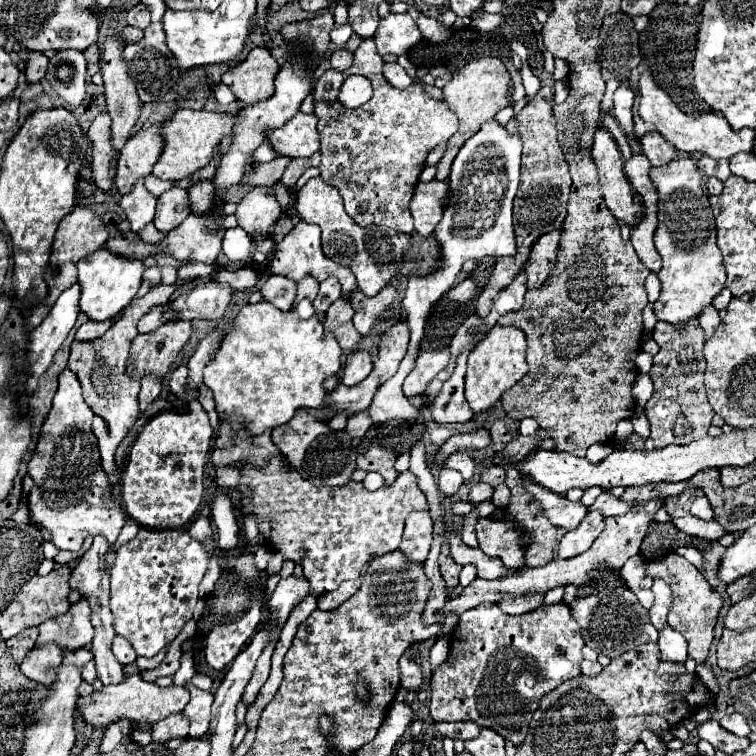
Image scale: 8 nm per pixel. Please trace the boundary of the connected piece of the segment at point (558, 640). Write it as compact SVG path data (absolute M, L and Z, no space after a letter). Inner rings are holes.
M481 603L461 615L459 625L453 631L447 659L441 667L433 669L429 697L431 717L435 723L475 721L479 727L493 729L501 737L511 739L515 745L519 745L529 731L529 721L539 705L539 699L547 691L559 687L563 681L581 673L579 661L583 659L583 645L585 641L581 635L581 627L571 617L571 611L565 603L543 603L535 611L523 615L507 615L495 603Z

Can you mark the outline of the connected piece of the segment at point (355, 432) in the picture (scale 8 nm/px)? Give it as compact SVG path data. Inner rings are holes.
M365 409L365 411L359 411L359 413L355 413L355 415L349 417L345 431L347 431L351 437L363 437L371 425L373 425L373 423L371 423L369 411Z

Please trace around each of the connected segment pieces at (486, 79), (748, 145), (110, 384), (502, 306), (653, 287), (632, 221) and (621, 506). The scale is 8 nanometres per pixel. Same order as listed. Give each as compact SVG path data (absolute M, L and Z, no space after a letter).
M499 57L473 59L463 69L451 73L451 79L443 87L443 93L445 93L445 101L449 103L449 107L459 117L459 129L449 139L447 151L441 157L441 161L437 163L437 175L435 175L437 181L447 181L447 175L451 171L451 159L455 159L455 151L459 151L459 147L463 147L463 143L471 135L475 135L475 131L479 131L481 123L487 119L493 119L497 111L501 111L503 107L509 105L509 97L507 97L509 89L511 89L511 77L509 77L509 73L507 73L507 69Z
M647 71L639 77L639 93L641 93L641 103L639 103L639 115L643 121L649 121L657 127L657 131L677 149L683 153L695 153L701 151L709 157L715 159L729 159L741 151L751 153L753 151L753 129L741 129L741 131L733 131L727 123L727 119L723 119L721 115L715 113L703 113L697 117L685 115L675 103L673 99L655 83L653 75Z
M161 283L125 307L121 312L121 317L113 323L113 327L103 337L99 337L95 341L87 341L87 343L73 341L73 345L71 345L71 357L69 357L67 367L77 375L79 383L83 387L85 403L109 427L109 443L101 445L99 453L101 453L101 467L107 473L111 487L119 481L119 477L117 477L119 471L115 465L115 451L117 451L119 443L127 437L127 433L133 427L133 423L137 421L137 413L139 413L137 393L139 393L141 385L139 385L139 379L131 379L131 375L127 377L127 355L131 349L131 341L137 335L137 322L152 308L167 304L176 288L177 284Z
M521 271L513 279L513 283L507 285L503 291L499 291L499 295L493 299L491 313L483 319L483 329L489 331L501 315L507 315L511 311L519 311L523 307L525 293L527 293L527 275L525 275L525 271Z
M651 273L651 275L647 277L647 281L645 281L645 291L647 291L647 295L649 295L649 301L657 301L657 299L659 299L661 283L659 283L659 279L657 279L655 273Z
M603 127L595 131L593 161L599 167L601 191L609 211L619 221L625 221L629 227L637 225L637 221L643 217L643 203L639 195L635 195L635 191L631 189L625 177L625 171L623 171L625 161L621 159L615 139Z
M603 491L603 493L597 497L597 501L589 507L589 511L591 511L591 509L599 509L599 511L603 511L603 515L611 517L611 515L625 515L629 509L633 509L633 507L637 507L637 505L639 505L639 503L625 503L621 497L611 495L611 491Z

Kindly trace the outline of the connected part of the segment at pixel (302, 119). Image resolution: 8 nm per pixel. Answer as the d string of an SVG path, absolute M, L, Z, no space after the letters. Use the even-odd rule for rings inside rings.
M297 113L279 129L269 129L265 133L265 143L279 155L287 157L311 157L319 151L317 117Z

